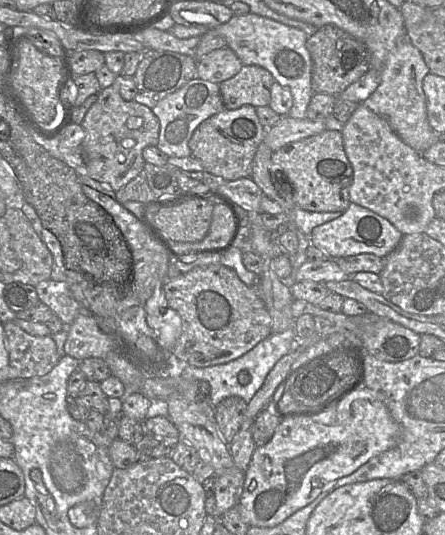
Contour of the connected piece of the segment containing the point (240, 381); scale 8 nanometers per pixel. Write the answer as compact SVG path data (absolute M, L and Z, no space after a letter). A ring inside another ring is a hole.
M294 323L292 327L282 333L270 334L250 351L233 361L203 368L189 365L186 362L180 362L173 354L169 353L171 367L168 375L179 375L188 381L208 382L210 385L210 402L215 407L222 400L231 396L240 397L248 403L262 387L268 373L277 361L293 349L296 340Z

